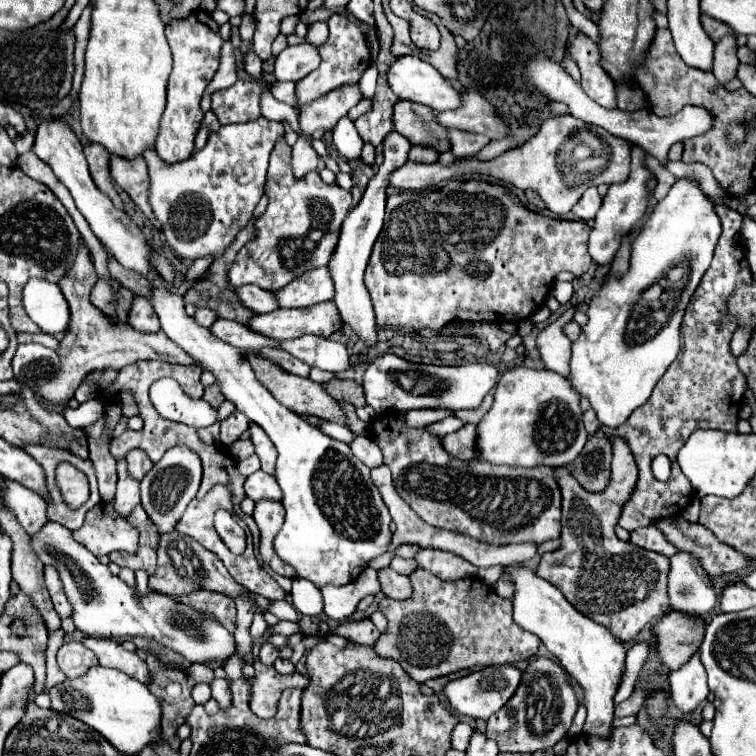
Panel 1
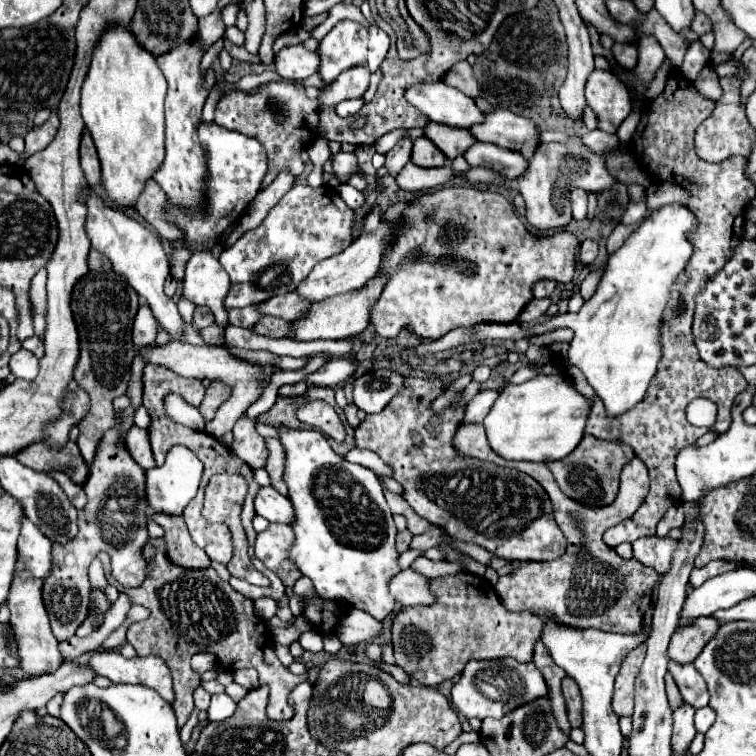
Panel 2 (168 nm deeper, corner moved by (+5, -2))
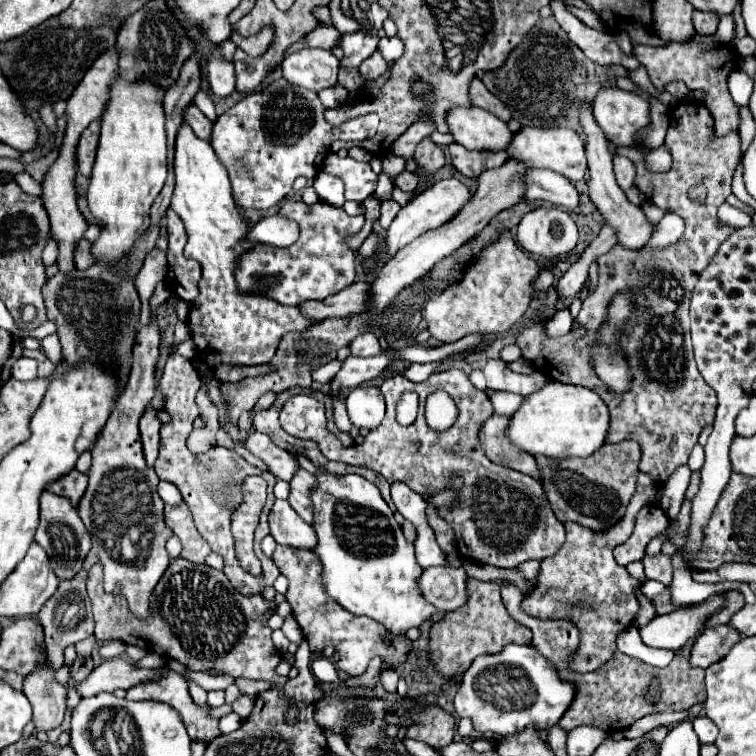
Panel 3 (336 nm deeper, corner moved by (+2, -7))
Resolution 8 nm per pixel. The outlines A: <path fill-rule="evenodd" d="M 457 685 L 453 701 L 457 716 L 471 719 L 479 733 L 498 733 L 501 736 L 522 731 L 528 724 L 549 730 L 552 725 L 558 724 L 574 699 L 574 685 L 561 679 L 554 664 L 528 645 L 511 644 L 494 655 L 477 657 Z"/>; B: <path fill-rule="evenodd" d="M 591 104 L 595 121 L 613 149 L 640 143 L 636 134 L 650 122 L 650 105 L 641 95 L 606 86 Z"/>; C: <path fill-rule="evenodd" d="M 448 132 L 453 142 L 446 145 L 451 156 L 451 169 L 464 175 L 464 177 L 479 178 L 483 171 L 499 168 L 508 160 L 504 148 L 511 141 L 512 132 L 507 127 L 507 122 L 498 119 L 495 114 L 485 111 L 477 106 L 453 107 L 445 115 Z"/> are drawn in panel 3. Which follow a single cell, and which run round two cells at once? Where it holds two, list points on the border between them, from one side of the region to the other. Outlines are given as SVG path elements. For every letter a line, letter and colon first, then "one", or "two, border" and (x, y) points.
A: one
B: one
C: two, border (453, 142), (462, 144), (470, 149), (503, 150)

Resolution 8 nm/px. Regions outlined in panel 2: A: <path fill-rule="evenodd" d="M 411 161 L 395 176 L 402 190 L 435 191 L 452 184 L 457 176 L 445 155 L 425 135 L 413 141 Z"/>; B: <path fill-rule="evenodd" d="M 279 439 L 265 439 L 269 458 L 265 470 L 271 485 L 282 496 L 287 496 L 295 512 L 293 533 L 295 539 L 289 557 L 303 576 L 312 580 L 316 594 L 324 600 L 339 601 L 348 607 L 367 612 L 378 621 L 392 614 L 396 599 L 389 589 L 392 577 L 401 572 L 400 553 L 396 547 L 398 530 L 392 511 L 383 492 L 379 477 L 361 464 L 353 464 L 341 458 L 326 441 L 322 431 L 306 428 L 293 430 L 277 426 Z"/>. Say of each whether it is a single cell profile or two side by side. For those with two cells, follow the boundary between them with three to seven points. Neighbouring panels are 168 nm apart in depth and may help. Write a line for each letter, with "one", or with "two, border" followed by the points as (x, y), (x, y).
A: two, border (412, 163), (426, 167), (448, 165)
B: two, border (279, 439), (284, 449), (283, 479), (286, 482), (289, 496)

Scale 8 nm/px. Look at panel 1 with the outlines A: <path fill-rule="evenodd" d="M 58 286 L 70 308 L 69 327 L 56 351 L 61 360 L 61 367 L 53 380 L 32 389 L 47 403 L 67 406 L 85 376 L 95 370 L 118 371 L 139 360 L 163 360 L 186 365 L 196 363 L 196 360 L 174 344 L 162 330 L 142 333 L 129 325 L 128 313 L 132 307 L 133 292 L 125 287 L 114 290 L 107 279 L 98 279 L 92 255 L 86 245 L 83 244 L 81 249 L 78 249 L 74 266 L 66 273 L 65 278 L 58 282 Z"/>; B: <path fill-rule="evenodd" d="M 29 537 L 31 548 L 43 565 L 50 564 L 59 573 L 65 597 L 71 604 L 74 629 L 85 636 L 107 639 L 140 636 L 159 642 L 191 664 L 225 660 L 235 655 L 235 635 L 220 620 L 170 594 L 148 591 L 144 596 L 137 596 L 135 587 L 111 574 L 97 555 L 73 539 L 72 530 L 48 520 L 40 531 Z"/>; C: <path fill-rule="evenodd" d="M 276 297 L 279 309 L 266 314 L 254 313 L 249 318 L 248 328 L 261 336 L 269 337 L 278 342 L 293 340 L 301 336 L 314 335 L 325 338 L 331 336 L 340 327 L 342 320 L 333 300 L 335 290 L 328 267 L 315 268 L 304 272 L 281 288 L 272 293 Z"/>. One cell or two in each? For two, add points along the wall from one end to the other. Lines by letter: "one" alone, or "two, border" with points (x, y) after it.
A: two, border (98, 279), (90, 289), (90, 301), (115, 321), (127, 323)
B: one
C: two, border (332, 300), (321, 301), (304, 307), (279, 309)

